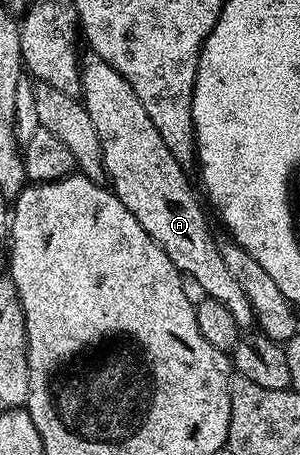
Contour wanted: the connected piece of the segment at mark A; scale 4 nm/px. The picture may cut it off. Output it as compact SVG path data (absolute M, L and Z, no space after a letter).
M93 64L82 65L80 100L86 106L88 115L92 115L96 135L100 135L102 162L106 168L109 188L114 190L120 203L124 203L124 207L128 207L128 211L136 215L140 227L144 227L144 231L152 235L154 242L165 251L168 259L172 259L179 273L194 276L204 287L207 297L216 299L216 303L224 303L224 307L228 307L229 313L234 316L239 327L246 327L246 324L254 321L254 308L248 303L248 295L244 295L244 287L236 283L232 271L228 271L228 267L224 267L224 259L220 259L215 234L210 234L210 229L206 226L207 210L200 197L198 202L198 197L194 194L189 179L186 178L187 170L175 159L172 151L168 151L164 139L160 139L160 131L156 131L156 123L148 119L148 111L144 111L144 103L136 99L136 91L132 91L132 83L128 83L128 79L124 79L124 75L120 75L120 71L116 71L110 65Z

